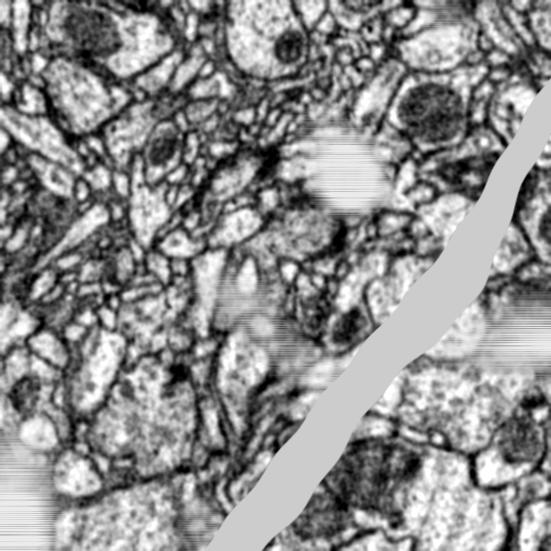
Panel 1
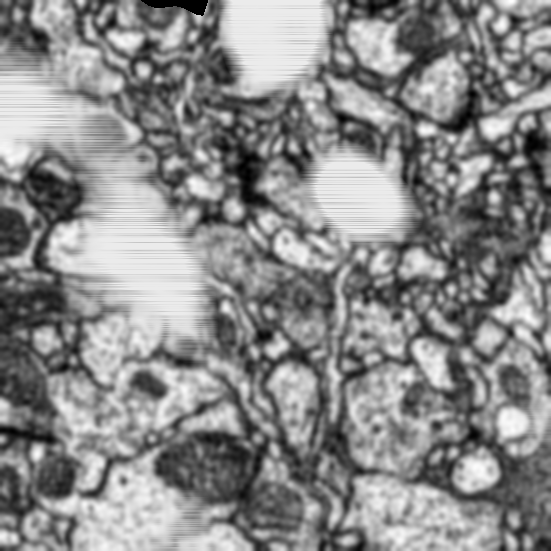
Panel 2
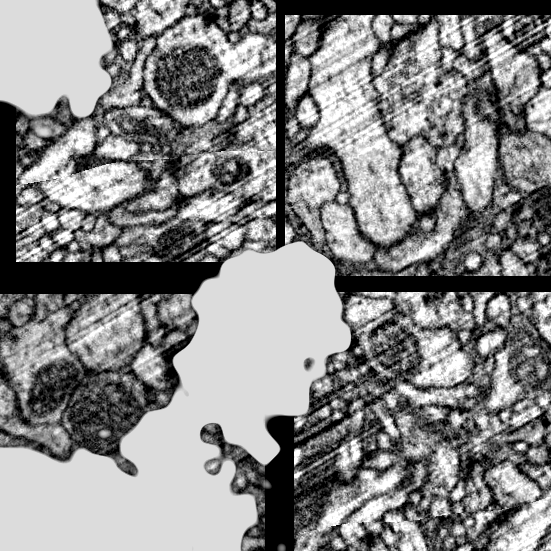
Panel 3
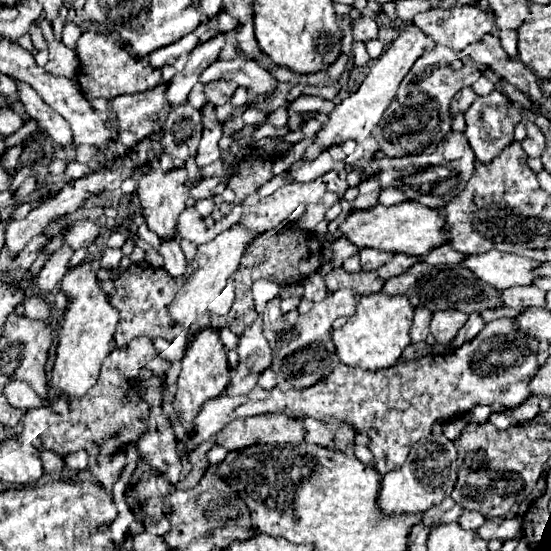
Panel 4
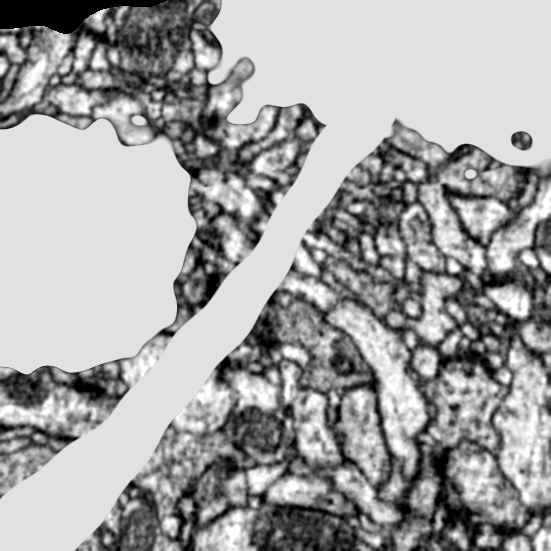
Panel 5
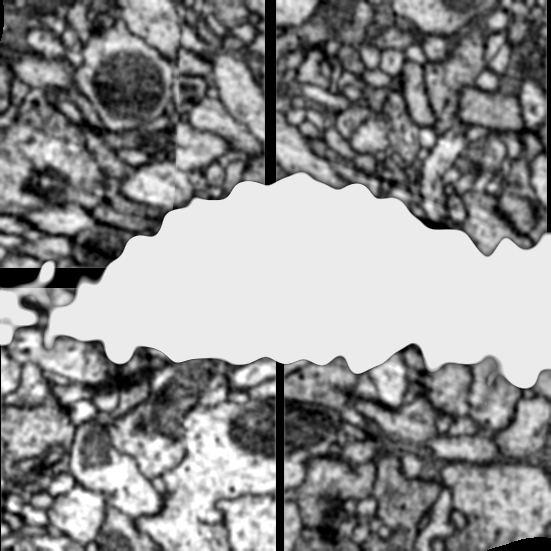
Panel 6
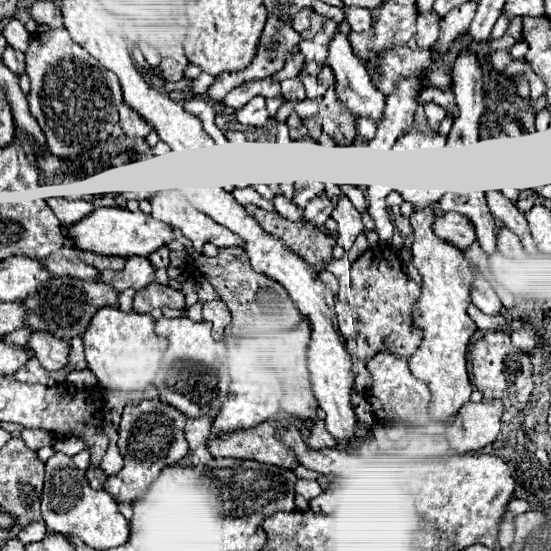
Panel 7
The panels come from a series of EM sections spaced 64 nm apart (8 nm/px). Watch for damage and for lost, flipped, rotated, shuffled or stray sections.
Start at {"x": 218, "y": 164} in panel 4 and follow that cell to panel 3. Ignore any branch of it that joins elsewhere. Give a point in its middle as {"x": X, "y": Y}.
{"x": 508, "y": 486}

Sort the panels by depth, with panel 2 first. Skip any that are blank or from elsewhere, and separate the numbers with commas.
2, 1, 4, 5, 7, 6, 3

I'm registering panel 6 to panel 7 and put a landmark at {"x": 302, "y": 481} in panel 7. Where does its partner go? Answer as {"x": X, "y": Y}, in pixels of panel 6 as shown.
{"x": 337, "y": 423}

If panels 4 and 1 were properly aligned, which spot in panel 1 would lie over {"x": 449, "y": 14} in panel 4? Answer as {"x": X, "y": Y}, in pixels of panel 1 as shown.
{"x": 428, "y": 32}

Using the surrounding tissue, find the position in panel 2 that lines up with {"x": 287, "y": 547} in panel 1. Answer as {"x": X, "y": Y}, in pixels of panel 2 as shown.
{"x": 307, "y": 533}

